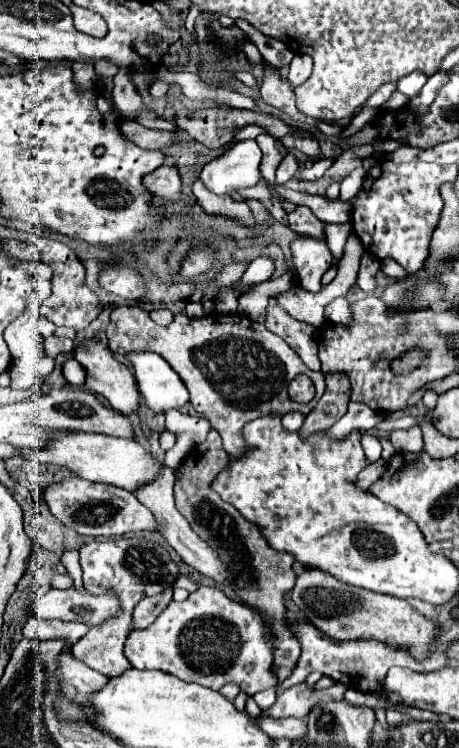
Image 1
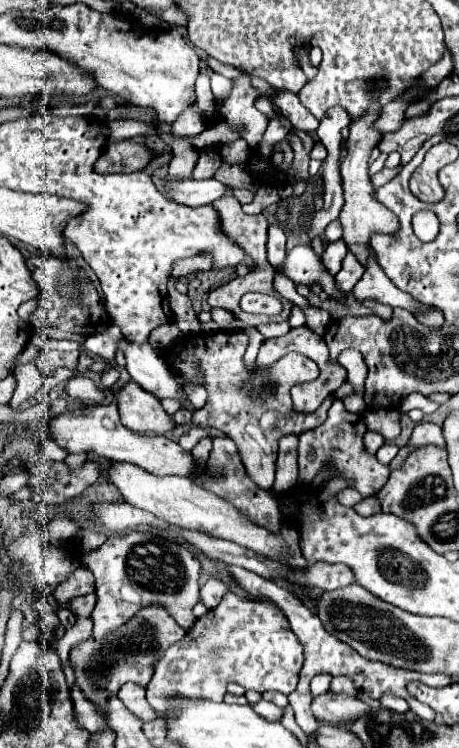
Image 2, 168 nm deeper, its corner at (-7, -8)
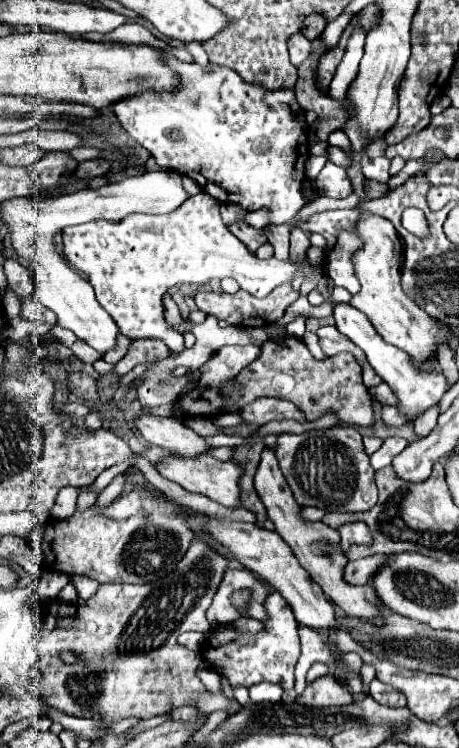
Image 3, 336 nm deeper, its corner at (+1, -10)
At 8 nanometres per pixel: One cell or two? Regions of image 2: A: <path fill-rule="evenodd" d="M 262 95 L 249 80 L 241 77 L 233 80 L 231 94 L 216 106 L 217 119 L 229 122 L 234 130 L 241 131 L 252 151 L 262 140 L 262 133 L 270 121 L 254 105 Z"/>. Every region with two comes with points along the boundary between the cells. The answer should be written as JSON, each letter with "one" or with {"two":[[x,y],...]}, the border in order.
{"A":"one"}

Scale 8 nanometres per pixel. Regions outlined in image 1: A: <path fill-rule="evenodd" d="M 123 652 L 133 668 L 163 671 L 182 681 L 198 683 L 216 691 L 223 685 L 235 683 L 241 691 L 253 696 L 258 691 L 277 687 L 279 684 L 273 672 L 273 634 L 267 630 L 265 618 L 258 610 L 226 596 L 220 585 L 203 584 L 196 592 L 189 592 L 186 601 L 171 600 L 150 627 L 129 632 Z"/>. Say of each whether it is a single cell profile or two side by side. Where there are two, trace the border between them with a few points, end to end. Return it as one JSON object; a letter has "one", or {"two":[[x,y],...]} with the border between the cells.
{"A":"one"}

